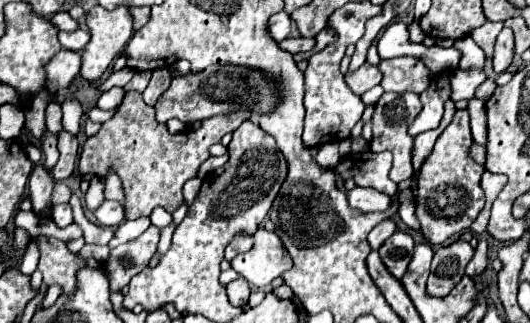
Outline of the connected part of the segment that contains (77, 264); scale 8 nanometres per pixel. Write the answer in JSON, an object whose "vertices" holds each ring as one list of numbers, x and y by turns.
{"vertices":[[39,237,39,249,41,249,41,259,39,259,39,271,43,273,43,281,47,285,61,285,63,293,73,293,77,287,75,273,89,265,89,267,101,267,95,259,81,259,75,253,71,253,63,241,51,239,51,237]]}

